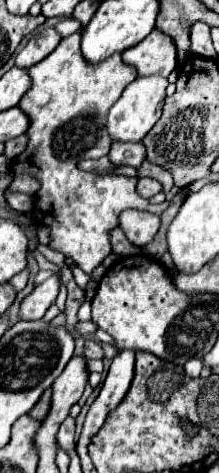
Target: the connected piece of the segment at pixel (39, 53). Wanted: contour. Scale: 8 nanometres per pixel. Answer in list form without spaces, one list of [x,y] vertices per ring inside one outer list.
[[[40,29],[40,31],[36,31],[28,39],[26,47],[16,55],[16,67],[28,69],[28,67],[36,65],[38,61],[48,57],[58,47],[60,39],[62,37],[54,29]]]

